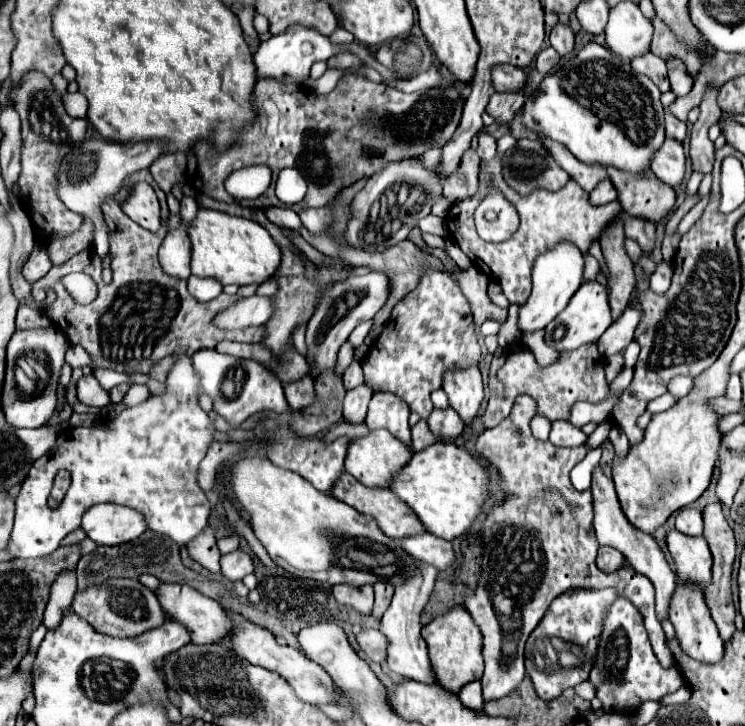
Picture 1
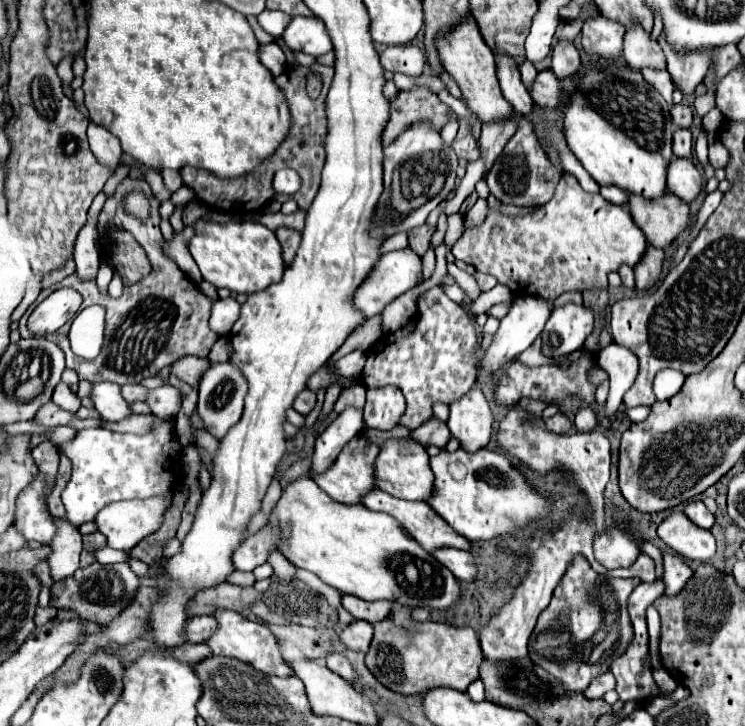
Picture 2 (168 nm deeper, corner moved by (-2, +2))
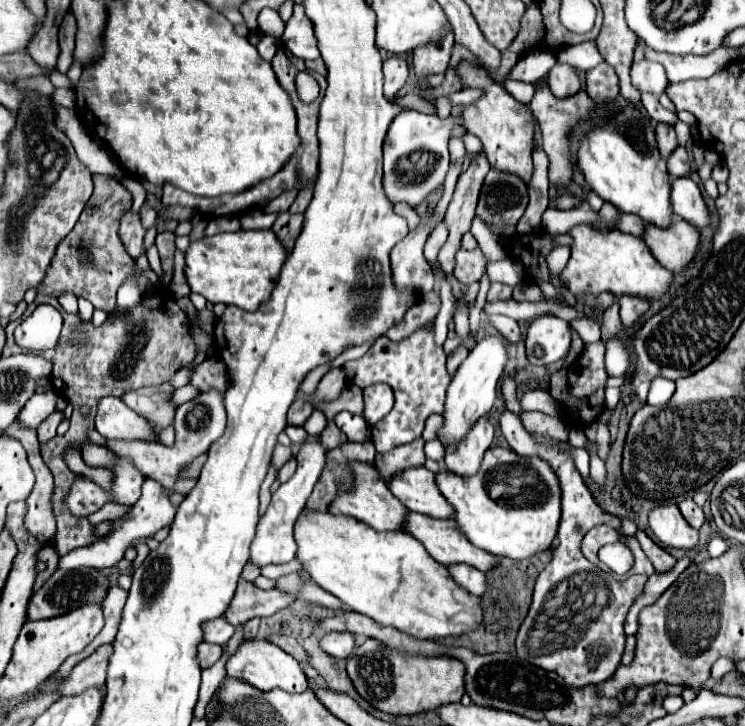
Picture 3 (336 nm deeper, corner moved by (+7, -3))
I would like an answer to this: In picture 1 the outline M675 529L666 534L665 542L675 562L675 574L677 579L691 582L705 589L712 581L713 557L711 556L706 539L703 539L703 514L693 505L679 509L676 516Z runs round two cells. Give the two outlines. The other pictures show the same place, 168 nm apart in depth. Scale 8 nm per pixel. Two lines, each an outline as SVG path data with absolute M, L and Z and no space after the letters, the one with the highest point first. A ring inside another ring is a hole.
M688 505L679 509L676 516L675 529L687 536L703 535L704 523L703 514L698 508L693 505Z
M671 529L665 540L676 564L677 579L705 589L712 581L713 557L703 535L687 536L677 529Z

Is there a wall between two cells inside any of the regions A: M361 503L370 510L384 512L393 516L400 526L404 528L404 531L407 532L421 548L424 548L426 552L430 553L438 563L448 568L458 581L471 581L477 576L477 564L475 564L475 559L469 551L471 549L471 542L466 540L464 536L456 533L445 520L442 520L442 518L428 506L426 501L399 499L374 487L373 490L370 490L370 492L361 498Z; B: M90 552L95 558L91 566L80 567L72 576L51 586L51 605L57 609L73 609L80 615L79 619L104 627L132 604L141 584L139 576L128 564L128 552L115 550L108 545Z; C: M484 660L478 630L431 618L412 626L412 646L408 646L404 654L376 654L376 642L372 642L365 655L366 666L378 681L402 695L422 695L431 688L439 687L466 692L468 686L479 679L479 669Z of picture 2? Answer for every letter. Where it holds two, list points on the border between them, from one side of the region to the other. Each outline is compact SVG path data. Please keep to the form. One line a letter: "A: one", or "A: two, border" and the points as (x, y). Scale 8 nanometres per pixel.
A: two, border (468, 551), (450, 546), (442, 546), (429, 552)
B: two, border (95, 561), (97, 560), (103, 564), (127, 561)
C: one

